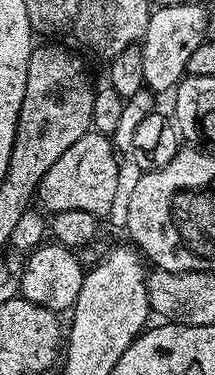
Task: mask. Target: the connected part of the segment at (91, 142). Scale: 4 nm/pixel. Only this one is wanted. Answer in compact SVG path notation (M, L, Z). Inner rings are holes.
M92 129L81 137L81 141L73 141L51 168L43 174L37 186L42 210L47 213L68 211L69 209L85 209L97 217L107 211L115 203L115 194L119 191L119 163L117 152L108 136Z

